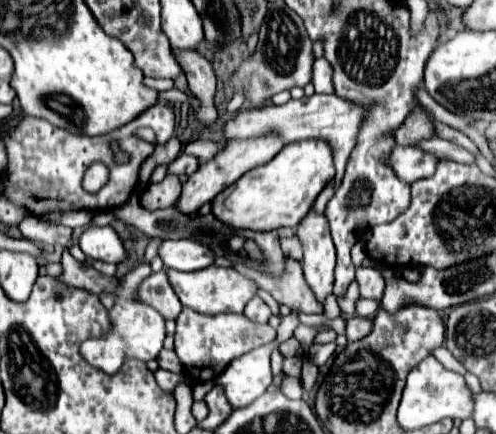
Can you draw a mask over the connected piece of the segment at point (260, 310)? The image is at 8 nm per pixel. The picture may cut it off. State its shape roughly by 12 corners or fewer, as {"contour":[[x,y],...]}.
{"contour":[[251,298],[245,316],[255,322],[267,322],[269,306],[259,298]]}

